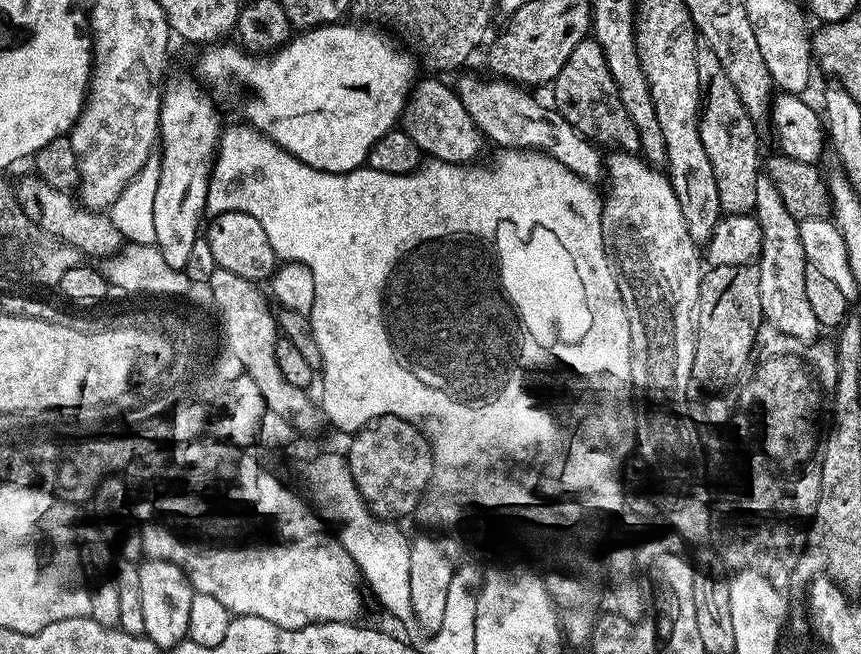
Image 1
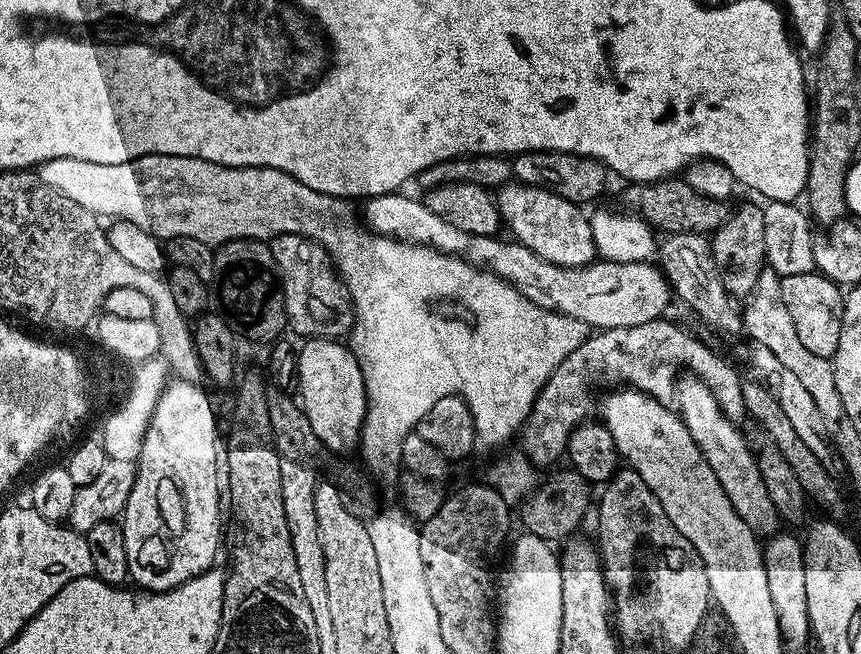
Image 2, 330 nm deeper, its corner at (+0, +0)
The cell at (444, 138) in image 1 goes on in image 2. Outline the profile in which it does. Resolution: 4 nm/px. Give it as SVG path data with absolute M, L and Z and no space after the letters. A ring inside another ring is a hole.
M511 182L512 184L508 184L504 189L501 190L500 196L495 197L496 206L500 210L500 218L501 221L506 225L506 228L509 228L510 231L513 232L511 234L514 237L514 240L517 244L521 244L524 247L528 247L530 250L534 252L539 258L545 259L546 262L553 263L554 266L558 267L586 267L588 264L592 263L597 259L597 251L594 242L594 235L591 233L591 222L589 220L589 213L586 211L583 212L582 209L579 208L578 205L575 204L575 199L569 198L567 195L561 194L559 192L551 192L550 190L546 190L545 188L539 188L538 186L530 186L529 184L521 184L519 182Z

